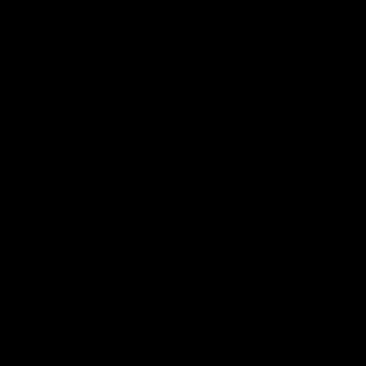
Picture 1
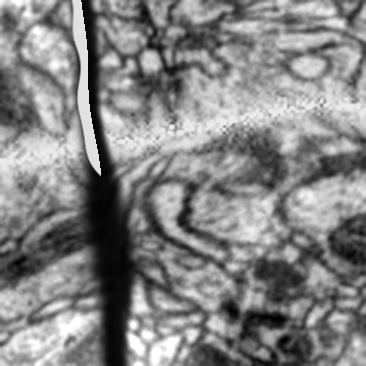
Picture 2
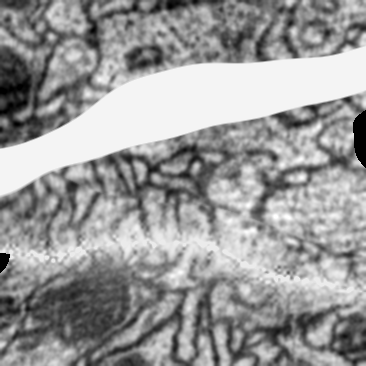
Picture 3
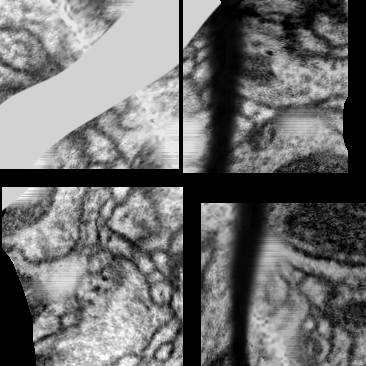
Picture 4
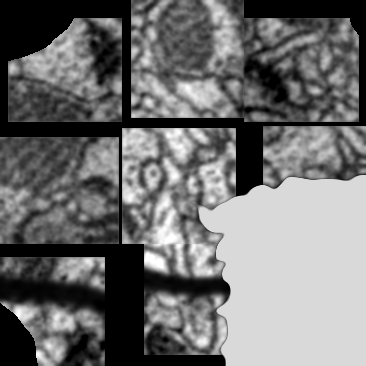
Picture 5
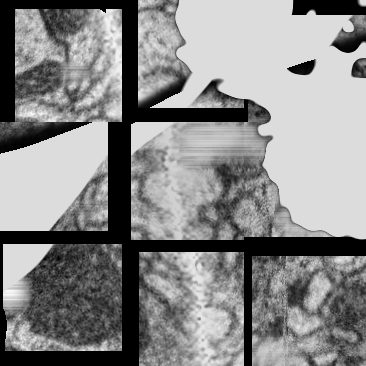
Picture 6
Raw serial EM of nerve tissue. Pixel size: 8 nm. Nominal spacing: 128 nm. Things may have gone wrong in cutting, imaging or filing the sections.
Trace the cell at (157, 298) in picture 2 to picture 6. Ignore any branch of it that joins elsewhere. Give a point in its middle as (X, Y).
(262, 313)

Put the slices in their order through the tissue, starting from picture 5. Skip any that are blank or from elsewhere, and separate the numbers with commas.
5, 6, 3, 2, 4

